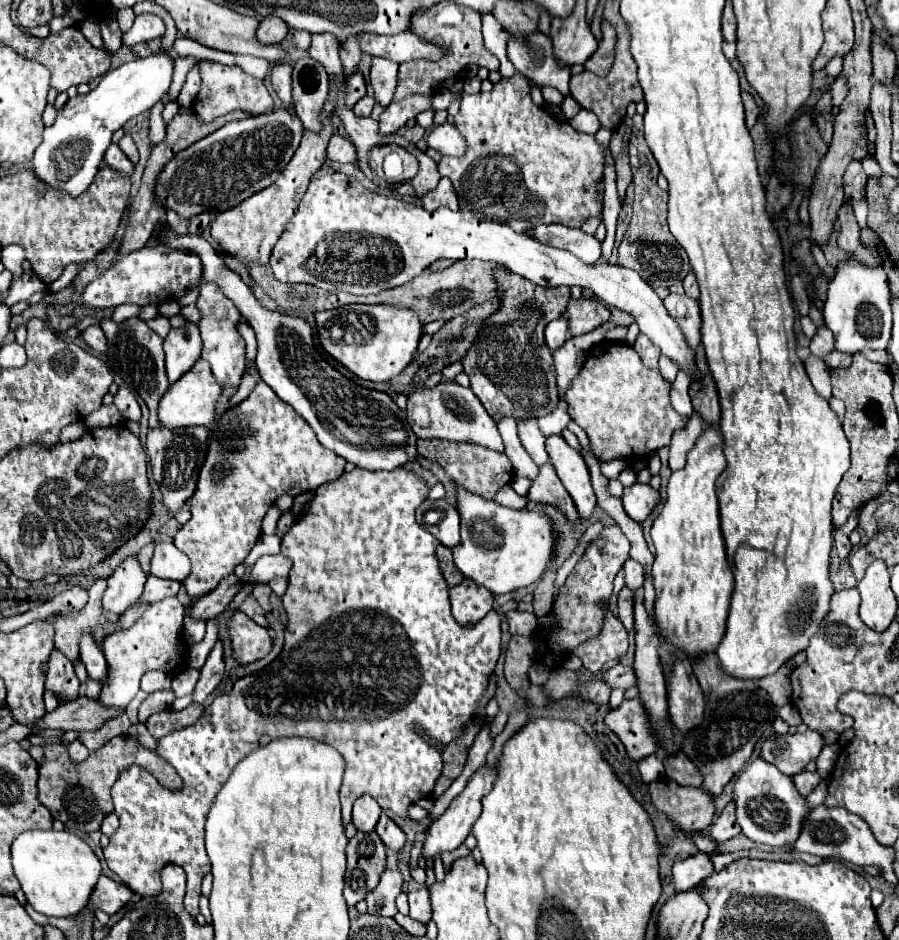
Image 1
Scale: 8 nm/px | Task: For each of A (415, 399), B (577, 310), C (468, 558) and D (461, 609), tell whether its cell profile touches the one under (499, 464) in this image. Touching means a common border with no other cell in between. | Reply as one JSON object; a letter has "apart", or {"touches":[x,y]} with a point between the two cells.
{"A":{"touches":[462,442]},"B":"apart","C":{"touches":[474,492]},"D":"apart"}

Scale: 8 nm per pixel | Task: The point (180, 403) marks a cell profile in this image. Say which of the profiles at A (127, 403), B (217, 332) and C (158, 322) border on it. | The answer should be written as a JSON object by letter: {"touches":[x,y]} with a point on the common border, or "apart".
{"A":"apart","B":{"touches":[212,371]},"C":"apart"}

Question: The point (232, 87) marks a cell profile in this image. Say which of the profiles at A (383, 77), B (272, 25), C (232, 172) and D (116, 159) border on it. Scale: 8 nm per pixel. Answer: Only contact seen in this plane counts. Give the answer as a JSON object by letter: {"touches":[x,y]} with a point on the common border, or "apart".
{"A":"apart","B":"apart","C":{"touches":[262,113]},"D":"apart"}

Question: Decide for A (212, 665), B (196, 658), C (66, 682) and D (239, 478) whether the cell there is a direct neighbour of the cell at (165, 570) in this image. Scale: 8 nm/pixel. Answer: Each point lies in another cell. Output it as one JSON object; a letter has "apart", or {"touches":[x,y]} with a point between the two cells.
{"A":"apart","B":"apart","C":"apart","D":{"touches":[187,557]}}

